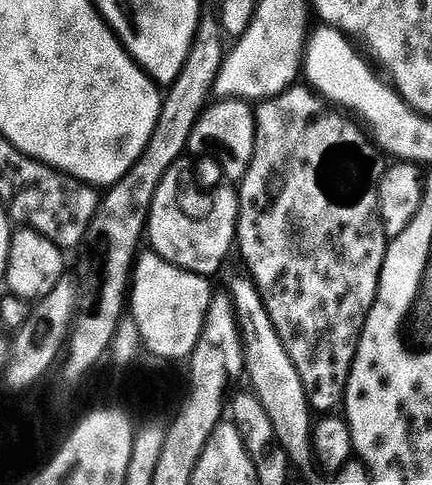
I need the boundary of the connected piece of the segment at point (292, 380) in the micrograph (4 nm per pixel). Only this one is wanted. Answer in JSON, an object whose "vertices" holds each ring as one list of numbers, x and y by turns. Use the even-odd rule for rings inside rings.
{"vertices":[[245,275,235,278,227,293,233,302,233,309,237,312,237,328,241,331,241,340,245,346,244,372,249,373,249,381,253,384,252,392,270,416,276,444,284,449,296,468,298,465,301,469,309,469,313,465,315,413,309,408,299,371,295,371,271,323,271,315,267,315,267,307,252,280]]}

